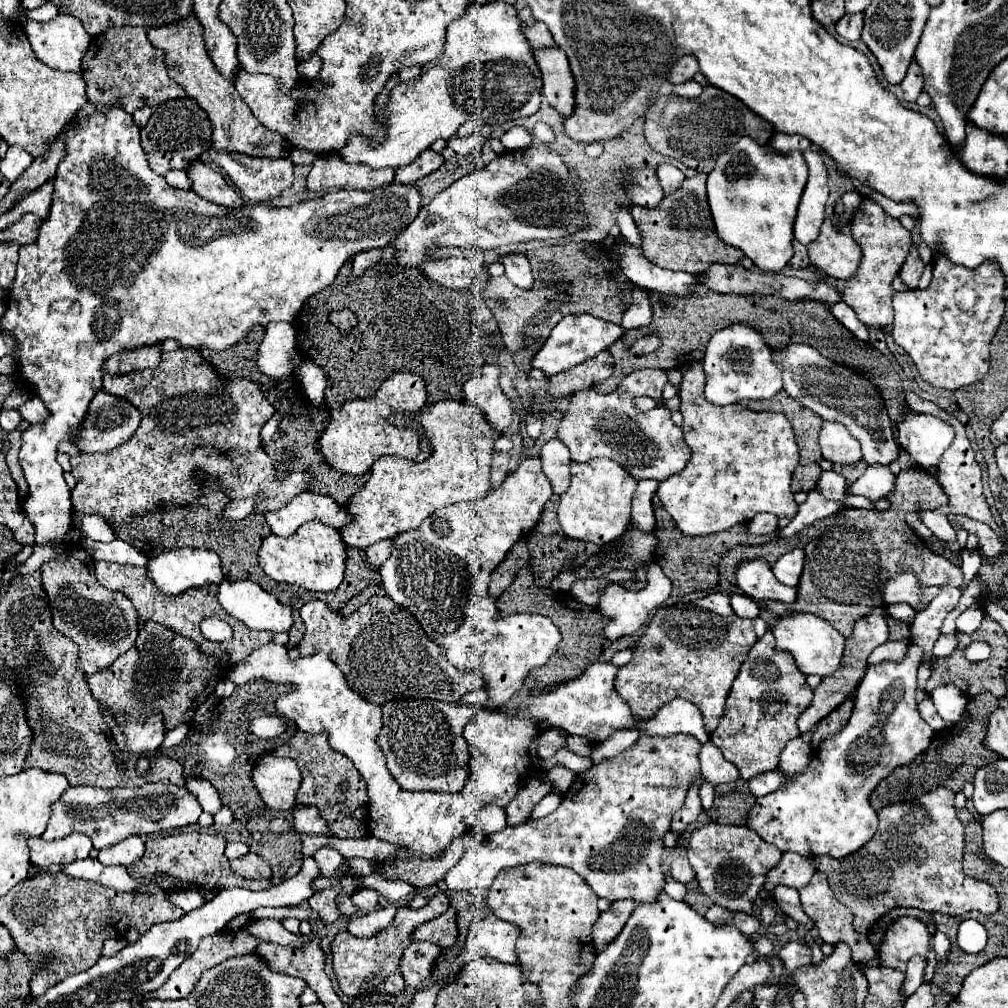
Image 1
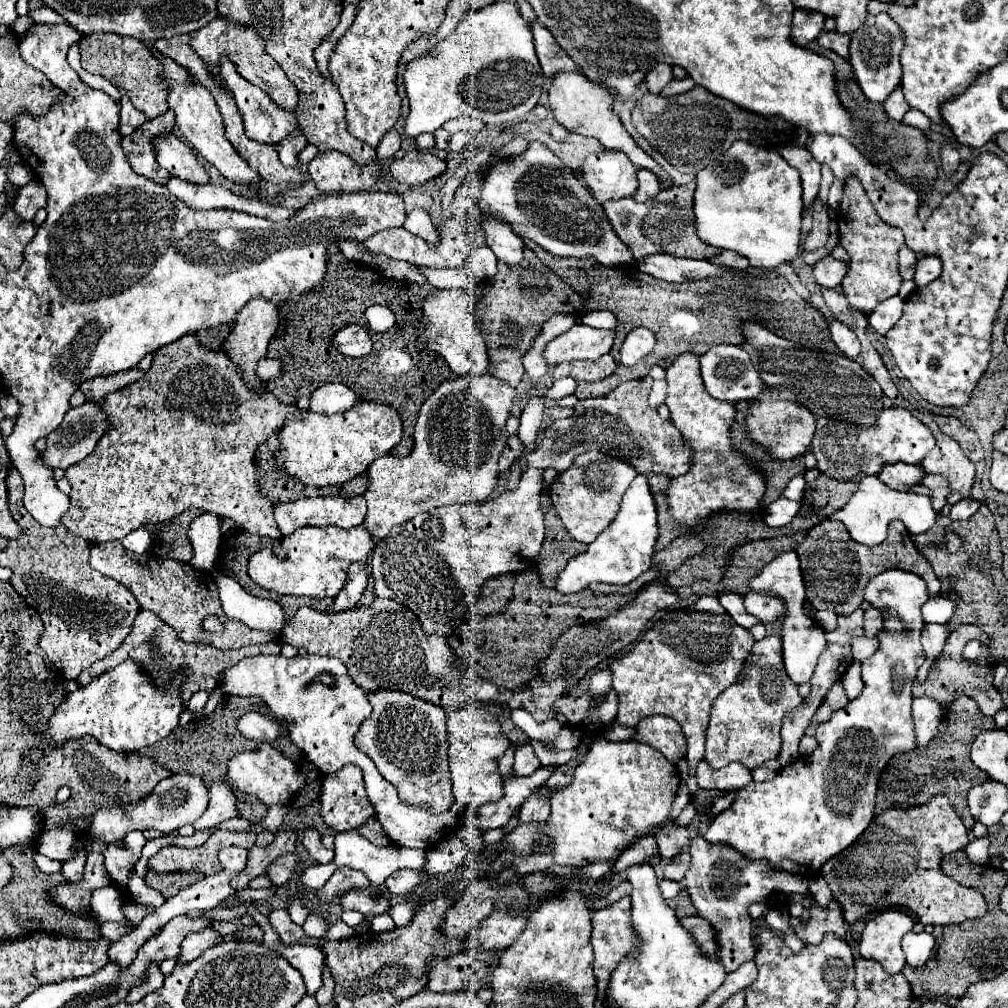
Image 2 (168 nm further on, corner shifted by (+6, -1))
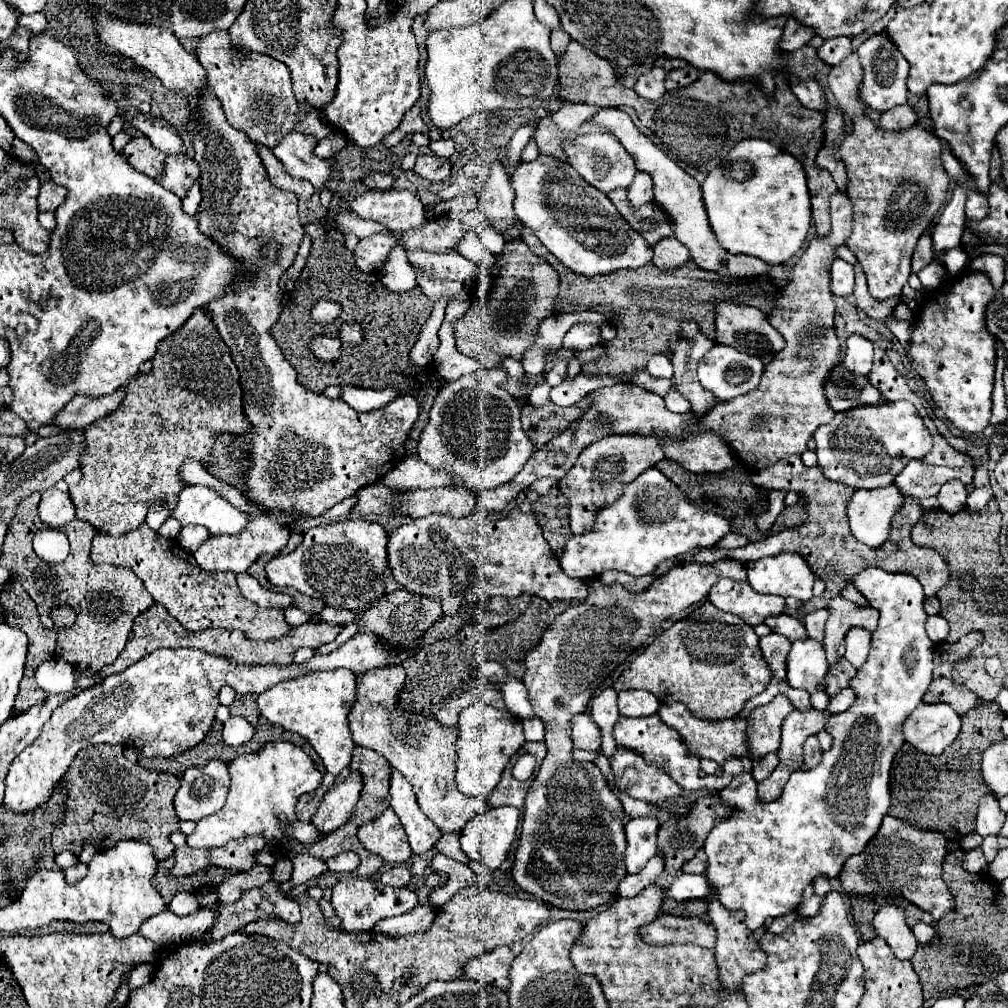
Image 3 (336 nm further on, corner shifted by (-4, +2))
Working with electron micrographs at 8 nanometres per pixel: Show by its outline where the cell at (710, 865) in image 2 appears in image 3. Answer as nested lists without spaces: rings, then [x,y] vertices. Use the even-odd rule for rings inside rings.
[[[715,890],[709,896],[709,912],[707,912],[711,924],[717,930],[717,946],[715,946],[715,958],[717,958],[717,966],[719,966],[719,980],[721,984],[727,988],[729,994],[737,994],[741,992],[741,984],[743,978],[751,972],[757,972],[759,968],[765,966],[767,956],[765,952],[761,952],[761,946],[755,938],[755,934],[747,928],[745,924],[745,912],[741,910],[727,910],[715,896]]]

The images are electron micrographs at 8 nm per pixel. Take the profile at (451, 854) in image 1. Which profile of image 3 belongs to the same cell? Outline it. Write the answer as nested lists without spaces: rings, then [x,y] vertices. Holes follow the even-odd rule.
[[[393,866],[385,874],[381,874],[381,882],[387,886],[407,886],[411,880],[411,874],[405,866]]]

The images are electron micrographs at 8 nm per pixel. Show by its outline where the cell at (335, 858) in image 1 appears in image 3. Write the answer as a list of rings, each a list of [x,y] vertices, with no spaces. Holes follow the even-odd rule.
[[[351,774],[351,776],[347,776],[345,782],[329,788],[319,810],[315,812],[315,816],[311,820],[313,826],[321,834],[333,832],[337,826],[341,826],[351,816],[357,800],[359,800],[361,788],[363,788],[363,784],[357,774]]]

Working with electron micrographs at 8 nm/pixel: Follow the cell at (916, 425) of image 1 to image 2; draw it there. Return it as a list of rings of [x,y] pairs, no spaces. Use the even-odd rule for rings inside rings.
[[[905,407],[883,409],[877,423],[871,427],[853,427],[837,419],[819,417],[811,441],[811,451],[817,457],[817,469],[837,481],[859,481],[863,475],[879,475],[887,463],[921,463],[923,457],[935,447],[935,437],[929,427],[913,417]]]

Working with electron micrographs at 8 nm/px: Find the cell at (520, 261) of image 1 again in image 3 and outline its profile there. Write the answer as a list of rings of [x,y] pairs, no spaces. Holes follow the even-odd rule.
[[[497,160],[491,168],[491,176],[483,186],[483,198],[481,208],[487,214],[491,226],[503,234],[511,230],[515,223],[516,215],[513,208],[514,190],[509,184],[509,174]]]

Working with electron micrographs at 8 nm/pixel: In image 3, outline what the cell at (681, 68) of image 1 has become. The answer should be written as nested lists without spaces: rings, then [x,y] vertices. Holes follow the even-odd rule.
[[[655,66],[651,68],[647,74],[643,74],[637,84],[635,84],[635,92],[647,100],[659,100],[661,94],[665,92],[665,68],[663,66]]]

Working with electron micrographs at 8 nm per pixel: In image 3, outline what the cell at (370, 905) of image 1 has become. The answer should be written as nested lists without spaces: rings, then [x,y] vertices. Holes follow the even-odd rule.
[[[353,876],[353,878],[341,880],[333,886],[331,904],[337,912],[337,916],[341,918],[341,928],[345,932],[365,932],[365,930],[371,930],[379,918],[401,916],[401,914],[413,910],[417,906],[417,896],[409,888],[391,888],[391,886],[381,884],[379,880]]]

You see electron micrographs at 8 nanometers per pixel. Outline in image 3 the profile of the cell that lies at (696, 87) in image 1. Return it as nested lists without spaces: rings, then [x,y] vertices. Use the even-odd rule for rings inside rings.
[[[683,66],[683,68],[675,68],[673,72],[667,74],[667,82],[665,88],[667,90],[675,90],[675,88],[683,88],[693,84],[697,78],[701,76],[701,72],[695,66]]]

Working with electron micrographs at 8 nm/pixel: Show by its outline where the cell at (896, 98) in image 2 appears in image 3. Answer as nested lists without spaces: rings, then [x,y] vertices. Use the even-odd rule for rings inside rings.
[[[909,104],[895,106],[887,112],[881,114],[881,128],[885,130],[899,130],[899,128],[909,128],[917,122],[917,114]]]

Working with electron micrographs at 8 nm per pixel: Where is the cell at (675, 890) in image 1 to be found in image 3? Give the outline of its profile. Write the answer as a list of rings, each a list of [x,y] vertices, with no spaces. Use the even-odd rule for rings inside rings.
[[[679,874],[667,888],[667,896],[677,902],[691,898],[707,898],[709,896],[707,878],[703,874]]]

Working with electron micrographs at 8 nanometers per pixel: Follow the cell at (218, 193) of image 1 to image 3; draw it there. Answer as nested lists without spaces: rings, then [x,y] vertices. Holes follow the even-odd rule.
[[[137,116],[135,120],[131,120],[131,126],[143,132],[157,150],[171,156],[185,156],[185,144],[181,136],[177,134],[177,128],[167,120],[159,120],[153,116]]]

